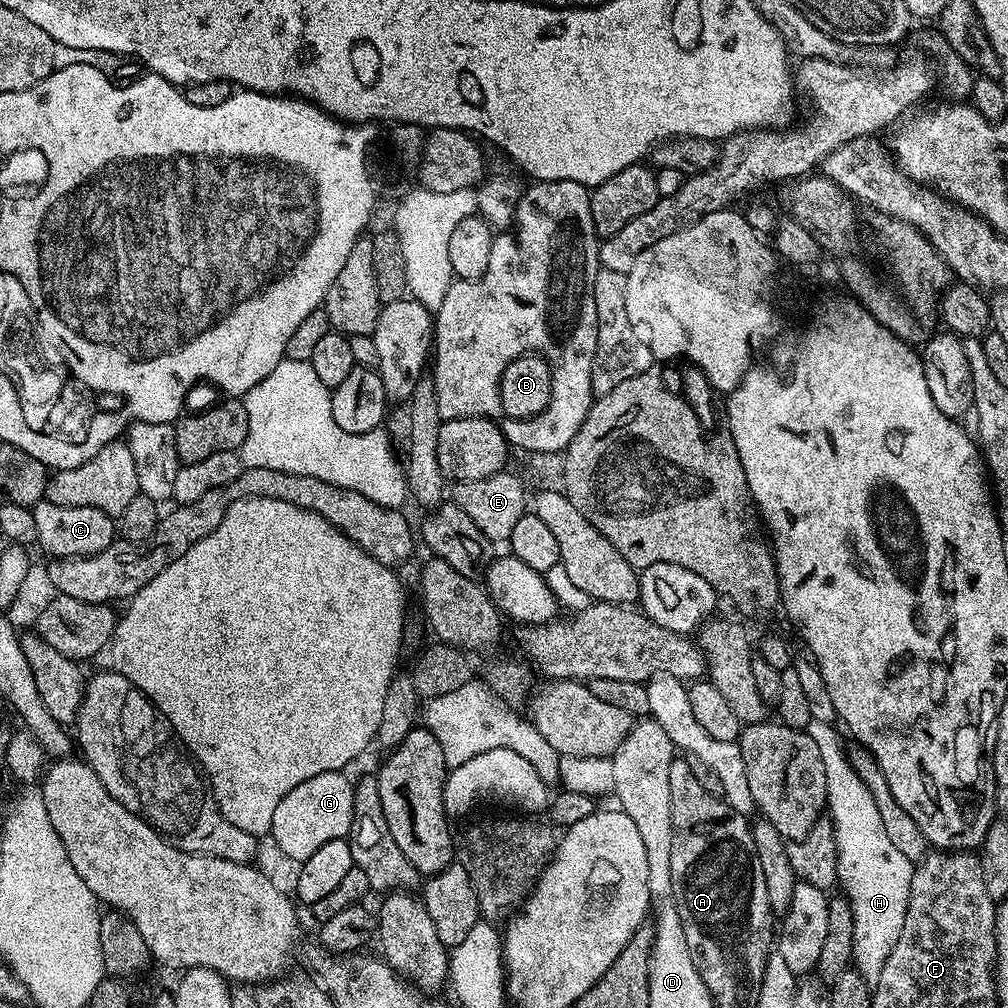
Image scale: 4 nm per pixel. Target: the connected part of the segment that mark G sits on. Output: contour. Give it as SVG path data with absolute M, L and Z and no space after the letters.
M343 771L314 774L314 778L306 778L302 786L294 786L282 802L278 802L278 810L274 810L274 822L270 840L284 856L295 862L303 862L314 854L314 850L322 850L326 842L334 842L347 837L352 829L352 820L356 816L354 810L354 784L344 777Z

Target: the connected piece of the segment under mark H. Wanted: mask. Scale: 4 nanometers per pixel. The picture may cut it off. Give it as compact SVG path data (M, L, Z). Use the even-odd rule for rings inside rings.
M811 720L807 726L807 734L814 738L818 750L822 754L822 762L826 766L826 790L828 791L827 811L836 829L836 853L838 854L838 884L843 895L847 896L854 910L854 950L852 964L856 971L863 974L869 982L874 982L882 974L882 966L886 966L886 958L894 950L898 942L898 934L902 934L902 926L908 909L910 898L910 882L912 881L913 861L902 854L890 842L886 830L882 827L882 814L878 814L878 806L862 778L854 770L846 755L846 748L840 745L840 736L836 728L826 722Z

